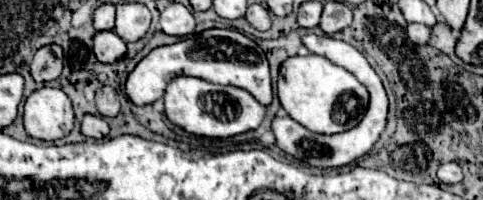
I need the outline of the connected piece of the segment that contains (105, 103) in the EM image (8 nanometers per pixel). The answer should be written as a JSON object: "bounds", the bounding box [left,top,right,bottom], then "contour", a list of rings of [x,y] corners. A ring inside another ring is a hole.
{"bounds":[97,86,121,116],"contour":[[[105,86],[105,88],[99,88],[97,90],[97,110],[101,116],[117,116],[119,110],[121,110],[121,104],[119,104],[119,96],[115,92],[115,88],[111,86]]]}

